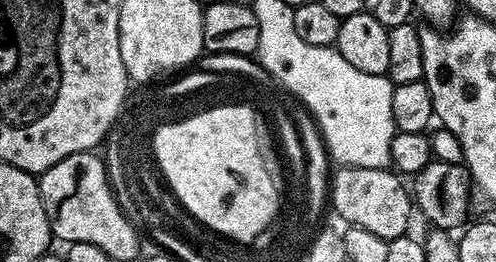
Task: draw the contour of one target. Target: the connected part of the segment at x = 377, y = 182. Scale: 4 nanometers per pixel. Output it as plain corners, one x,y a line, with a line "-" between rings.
338,167
333,170
328,197
347,226
364,228
384,241
407,236
412,213
412,193
402,186
403,178
390,169
368,167

